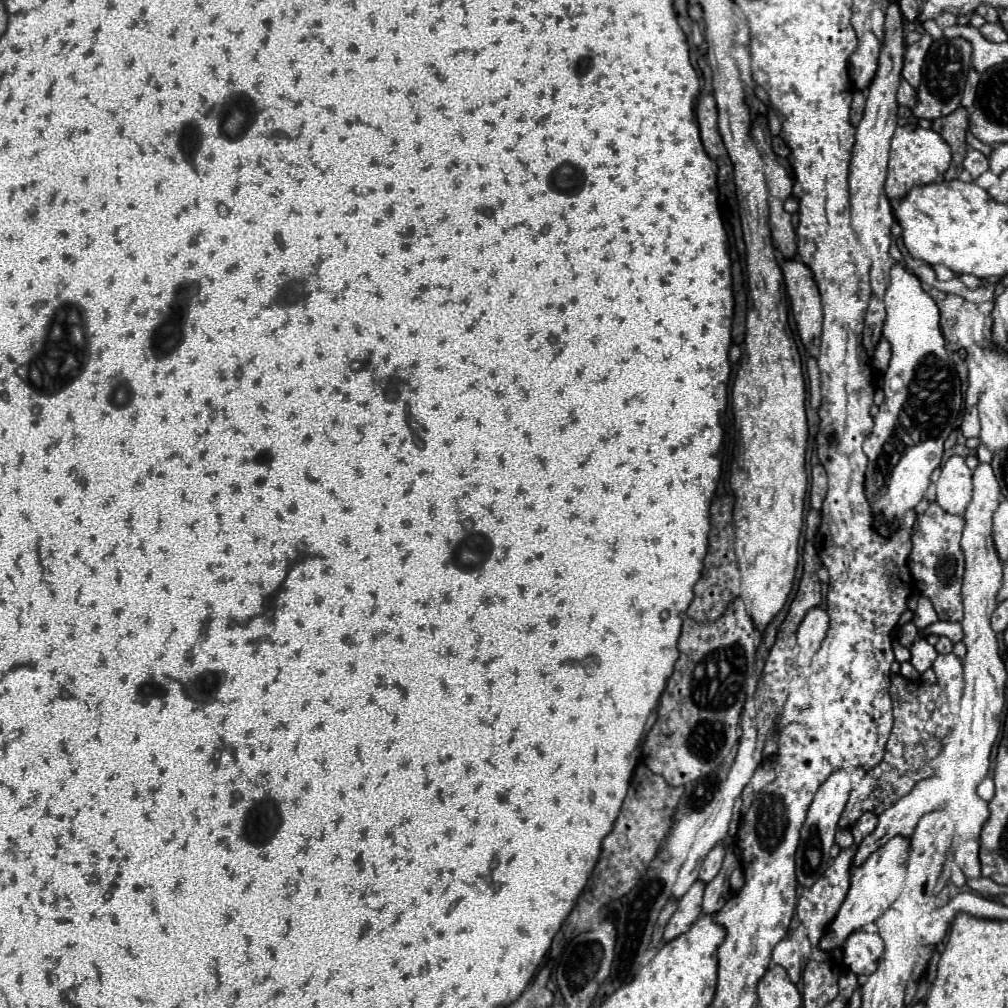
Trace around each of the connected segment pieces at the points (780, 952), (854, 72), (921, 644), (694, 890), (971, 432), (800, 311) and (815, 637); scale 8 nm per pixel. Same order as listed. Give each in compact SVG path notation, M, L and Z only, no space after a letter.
M785 937L783 941L779 941L773 949L773 963L785 967L789 973L789 979L797 983L801 979L801 967L803 967L799 941L793 937Z
M867 29L865 35L859 39L859 47L851 55L851 63L849 63L849 75L857 91L865 91L871 85L879 65L879 51L881 45L877 37Z
M917 639L917 641L911 645L909 651L911 651L911 665L913 665L919 673L925 673L925 671L933 665L933 661L935 661L935 657L937 657L935 647L929 645L925 639Z
M693 883L691 889L679 899L679 907L673 913L673 917L669 919L669 923L665 925L665 933L663 933L663 941L669 943L675 937L679 937L681 933L687 933L691 929L691 925L701 917L701 899L703 899L703 883Z
M971 407L965 411L963 421L961 421L961 433L969 437L979 437L979 417L977 417L977 407Z
M785 261L783 277L787 285L787 297L791 301L791 311L795 317L797 333L805 351L811 357L819 357L819 337L823 325L821 297L813 275L801 261Z
M809 609L797 629L797 643L801 649L815 653L829 629L829 615L825 609Z

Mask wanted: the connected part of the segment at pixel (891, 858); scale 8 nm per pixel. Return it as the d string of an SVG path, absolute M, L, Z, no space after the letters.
M893 837L883 847L879 847L861 867L857 867L853 871L849 893L847 893L845 901L841 903L841 907L839 907L837 915L833 917L833 921L825 927L825 933L819 941L821 951L831 951L835 947L841 947L853 931L865 927L867 923L873 923L875 919L881 917L881 913L885 909L891 907L891 903L901 895L901 889L905 885L907 853L909 853L909 839Z

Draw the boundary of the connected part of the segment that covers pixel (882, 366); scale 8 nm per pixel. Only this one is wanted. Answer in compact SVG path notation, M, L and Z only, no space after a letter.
M883 339L879 341L877 345L877 351L875 351L875 357L873 357L873 367L877 371L885 371L887 369L887 363L889 363L889 357L891 357L891 351L889 351L889 343Z

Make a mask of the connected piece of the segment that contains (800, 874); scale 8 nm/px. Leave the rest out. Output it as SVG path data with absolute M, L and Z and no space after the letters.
M837 769L829 775L829 779L819 787L819 791L813 797L813 803L809 807L807 819L801 827L801 839L799 839L799 847L797 847L797 855L795 855L795 863L797 863L797 881L801 887L809 887L813 885L827 869L829 865L829 849L833 847L833 839L835 839L835 831L837 831L837 821L845 809L845 803L849 799L849 791L851 791L851 779L849 773L845 769Z

